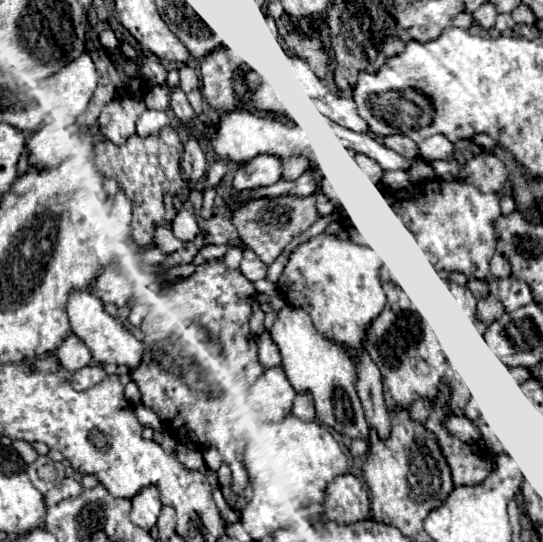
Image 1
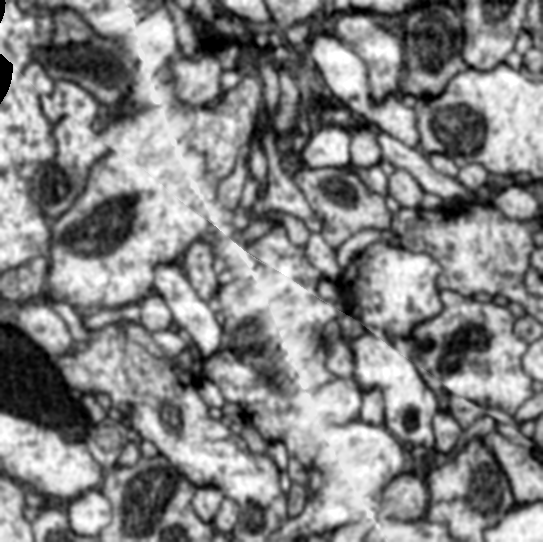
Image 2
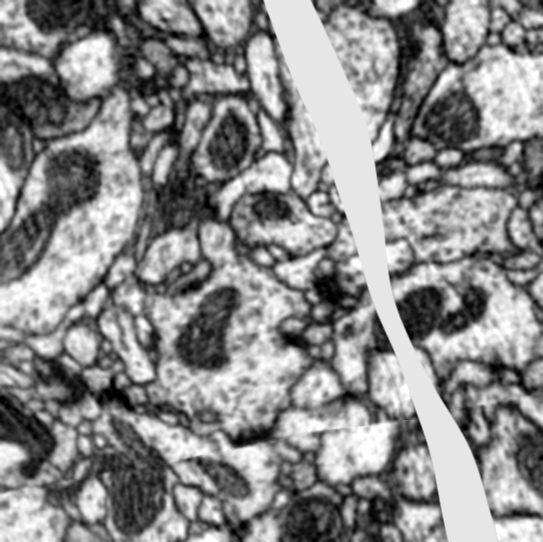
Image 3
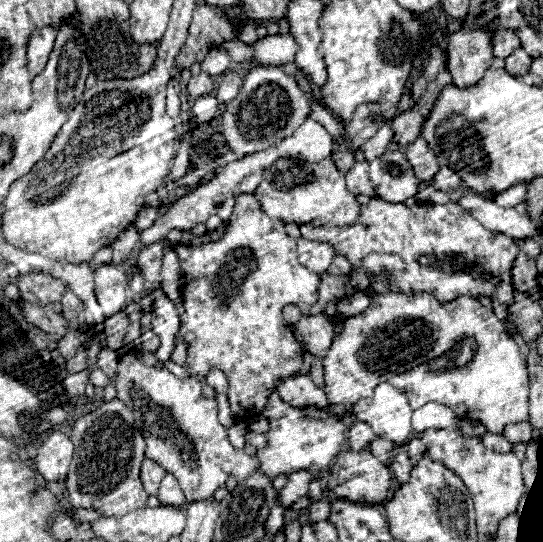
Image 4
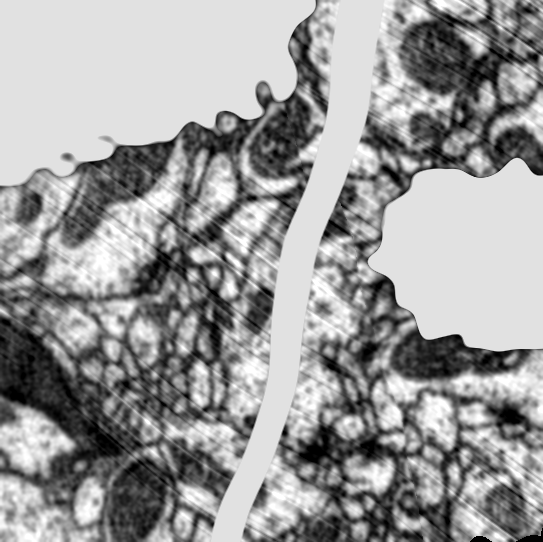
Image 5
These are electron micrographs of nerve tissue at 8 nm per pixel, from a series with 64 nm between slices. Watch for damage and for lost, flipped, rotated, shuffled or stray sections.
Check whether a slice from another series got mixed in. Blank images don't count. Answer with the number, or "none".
none

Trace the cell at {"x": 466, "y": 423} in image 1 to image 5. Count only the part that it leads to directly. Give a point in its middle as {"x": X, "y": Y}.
{"x": 472, "y": 414}

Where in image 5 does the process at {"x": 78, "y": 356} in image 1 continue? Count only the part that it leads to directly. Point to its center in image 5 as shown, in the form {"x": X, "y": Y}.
{"x": 144, "y": 340}

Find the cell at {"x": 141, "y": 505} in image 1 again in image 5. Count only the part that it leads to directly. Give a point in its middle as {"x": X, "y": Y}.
{"x": 184, "y": 520}

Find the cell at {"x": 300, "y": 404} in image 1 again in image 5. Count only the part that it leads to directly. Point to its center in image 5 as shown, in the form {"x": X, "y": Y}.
{"x": 517, "y": 361}

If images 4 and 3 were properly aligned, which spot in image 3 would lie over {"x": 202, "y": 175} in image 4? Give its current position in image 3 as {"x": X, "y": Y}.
{"x": 172, "y": 218}

